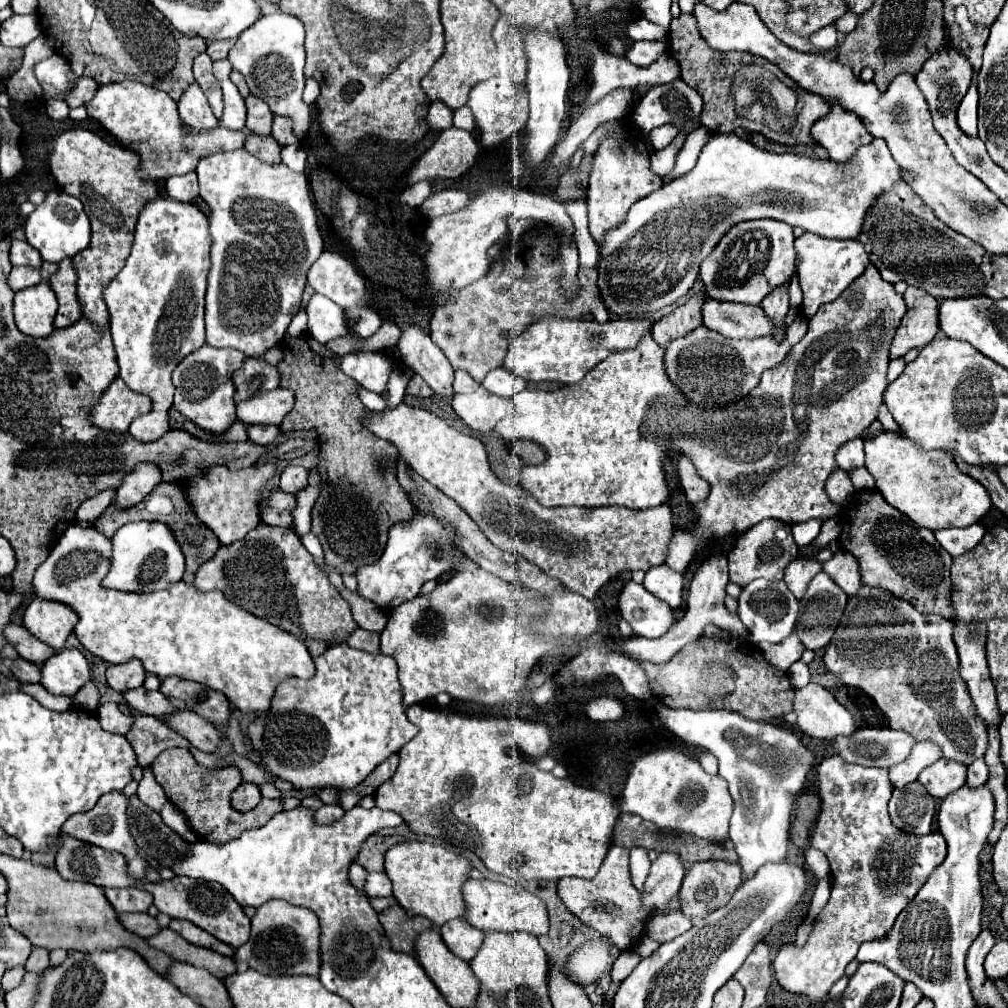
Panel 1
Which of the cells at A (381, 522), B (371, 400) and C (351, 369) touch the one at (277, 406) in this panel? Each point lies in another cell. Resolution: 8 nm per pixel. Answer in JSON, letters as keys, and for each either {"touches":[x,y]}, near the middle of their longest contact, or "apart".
{"A":{"touches":[293,402]},"B":"apart","C":"apart"}

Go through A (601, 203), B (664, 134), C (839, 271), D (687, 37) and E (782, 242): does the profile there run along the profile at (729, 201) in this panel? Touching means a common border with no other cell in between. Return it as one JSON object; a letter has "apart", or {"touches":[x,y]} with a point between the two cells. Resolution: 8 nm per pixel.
{"A":{"touches":[628,211]},"B":"apart","C":{"touches":[829,238]},"D":{"touches":[723,133]},"E":{"touches":[733,226]}}

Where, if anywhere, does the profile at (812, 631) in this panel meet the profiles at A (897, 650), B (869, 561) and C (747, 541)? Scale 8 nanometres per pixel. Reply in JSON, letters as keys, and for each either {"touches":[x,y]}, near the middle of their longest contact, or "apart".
{"A":{"touches":[838,623]},"B":"apart","C":"apart"}

